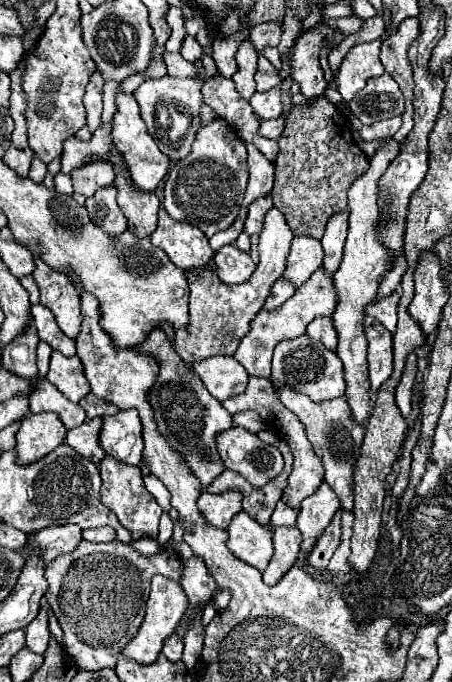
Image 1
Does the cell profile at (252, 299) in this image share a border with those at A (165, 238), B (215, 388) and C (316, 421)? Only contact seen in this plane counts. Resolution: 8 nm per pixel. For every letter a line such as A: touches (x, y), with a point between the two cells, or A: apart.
A: touches (202, 267)
B: touches (211, 356)
C: apart

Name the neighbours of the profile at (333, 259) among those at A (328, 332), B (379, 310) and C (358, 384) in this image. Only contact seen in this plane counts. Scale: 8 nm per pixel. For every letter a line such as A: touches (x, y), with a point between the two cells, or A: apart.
A: apart
B: apart
C: touches (344, 241)

